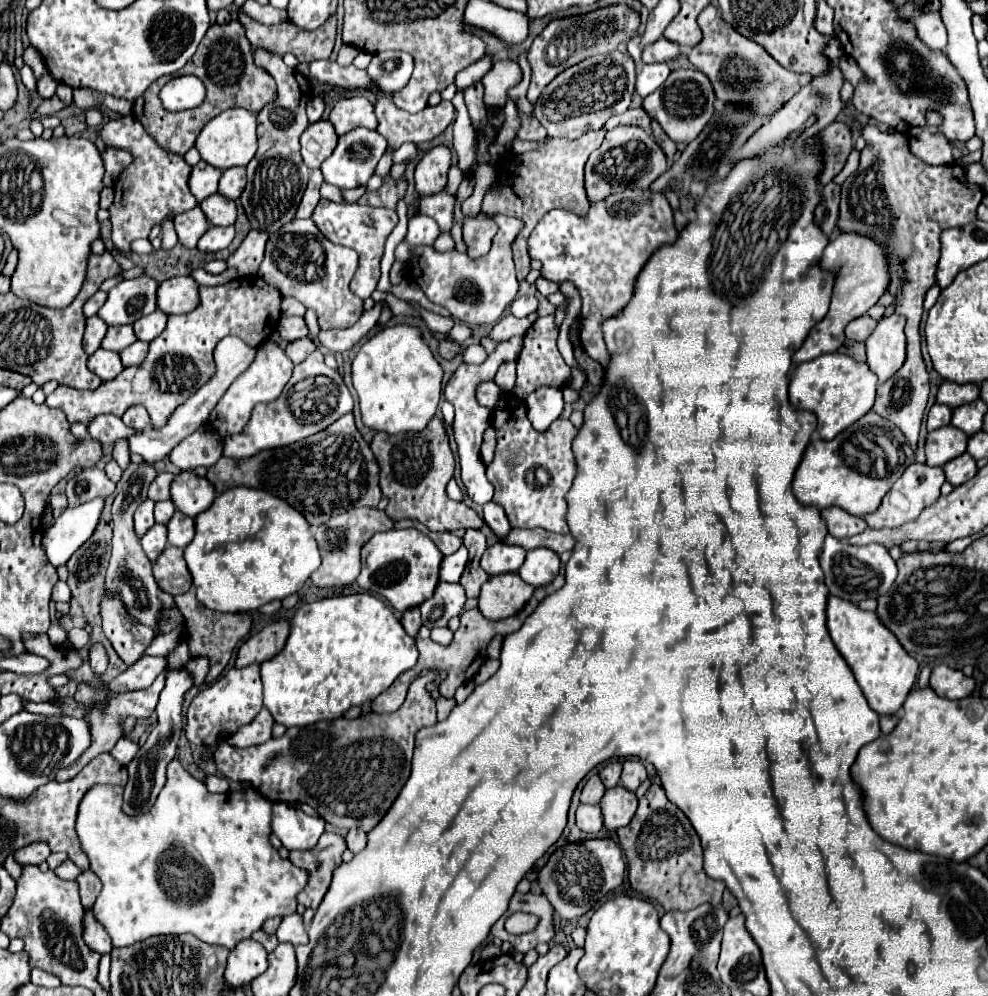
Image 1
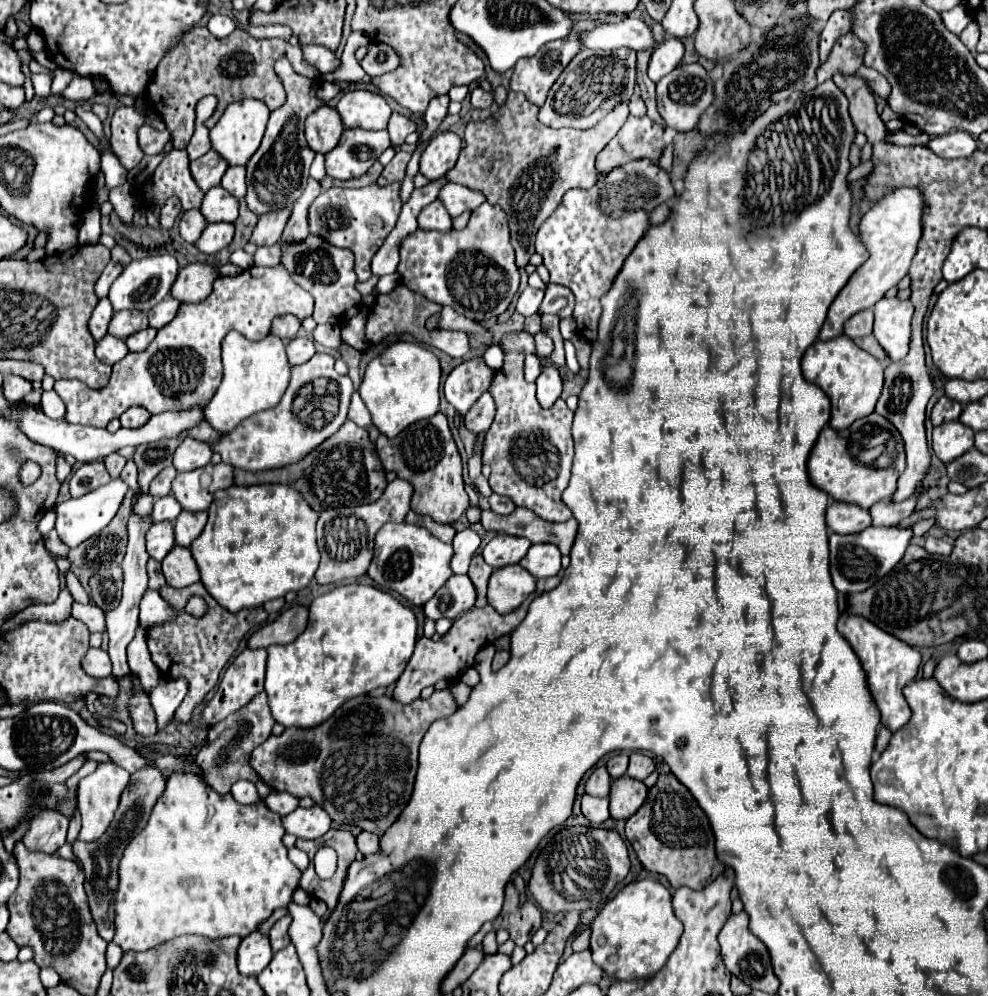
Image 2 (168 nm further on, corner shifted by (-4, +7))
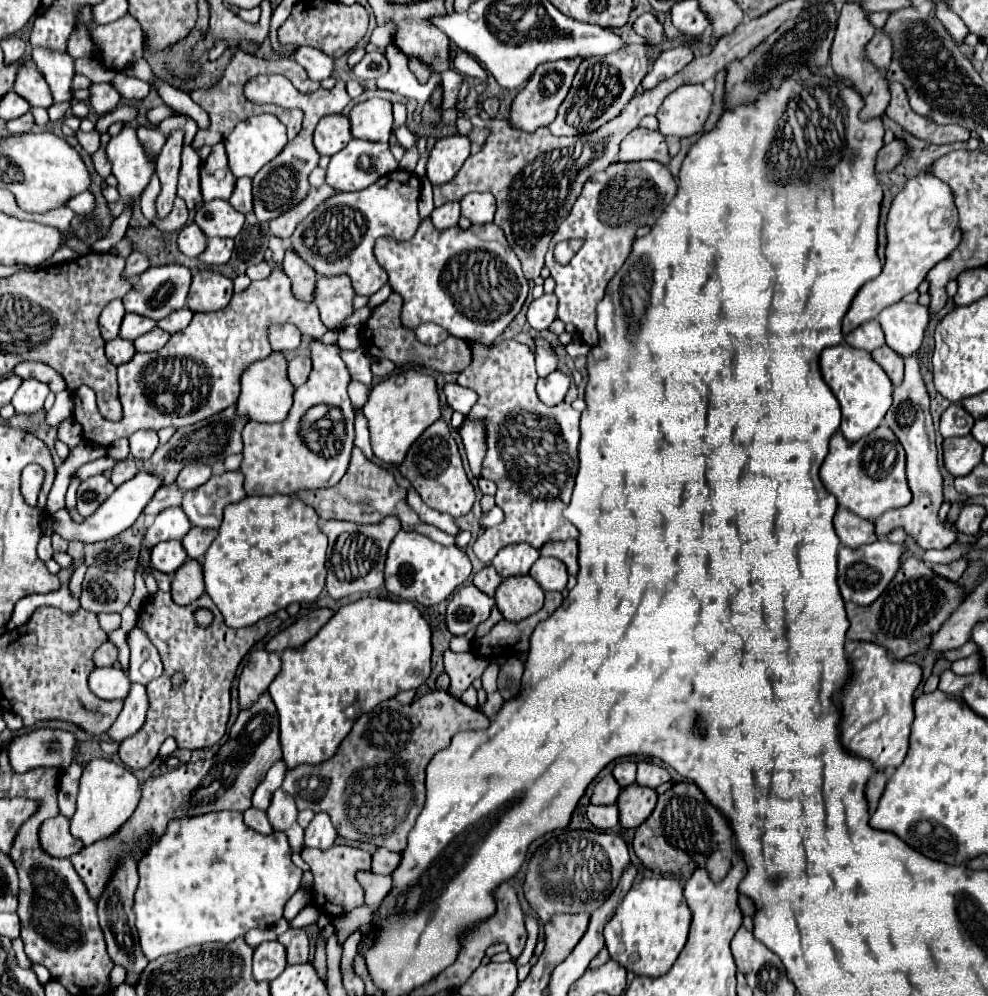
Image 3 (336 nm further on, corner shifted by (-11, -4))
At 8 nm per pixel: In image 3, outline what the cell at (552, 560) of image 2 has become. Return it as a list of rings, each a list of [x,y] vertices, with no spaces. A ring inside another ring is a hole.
[[[540,556],[536,560],[536,564],[530,568],[530,576],[546,592],[548,590],[562,592],[566,588],[566,580],[568,580],[566,566],[562,562],[558,562],[558,558],[544,558],[544,556]]]

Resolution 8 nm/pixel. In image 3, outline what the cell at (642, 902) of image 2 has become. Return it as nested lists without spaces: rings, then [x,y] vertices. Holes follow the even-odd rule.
[[[674,876],[644,878],[634,884],[618,906],[614,918],[604,928],[606,948],[612,960],[618,960],[636,976],[664,976],[682,952],[692,922],[692,912],[684,898],[684,888]]]

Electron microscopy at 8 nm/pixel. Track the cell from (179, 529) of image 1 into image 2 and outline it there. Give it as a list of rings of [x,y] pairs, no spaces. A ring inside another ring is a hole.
[[[181,511],[175,521],[175,543],[189,547],[193,543],[193,539],[201,535],[205,523],[207,523],[205,511],[201,511],[201,513]]]

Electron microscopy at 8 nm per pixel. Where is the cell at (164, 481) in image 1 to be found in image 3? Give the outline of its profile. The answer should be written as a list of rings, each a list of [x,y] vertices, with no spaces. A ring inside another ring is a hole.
[[[170,484],[170,486],[162,486],[156,494],[154,494],[154,500],[150,500],[150,504],[146,506],[146,516],[156,516],[158,512],[170,508],[170,506],[180,506],[182,502],[182,496],[184,492],[176,486],[176,484]]]

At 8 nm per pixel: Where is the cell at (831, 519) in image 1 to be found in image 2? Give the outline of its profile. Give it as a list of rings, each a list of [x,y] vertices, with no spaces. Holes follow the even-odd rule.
[[[831,501],[827,507],[827,527],[833,533],[849,535],[859,533],[871,525],[871,515],[867,509],[861,509],[853,503]]]

